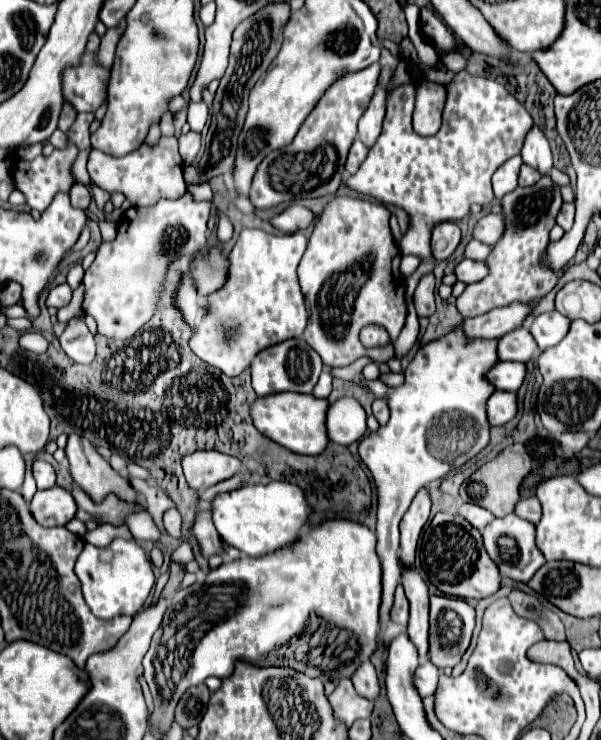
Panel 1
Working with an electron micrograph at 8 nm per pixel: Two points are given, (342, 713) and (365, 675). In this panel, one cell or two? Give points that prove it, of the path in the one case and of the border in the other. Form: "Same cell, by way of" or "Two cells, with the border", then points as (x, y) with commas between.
Two cells, with the border (352, 679), (356, 692), (358, 692), (360, 696), (363, 696), (364, 698), (371, 700), (373, 703)

